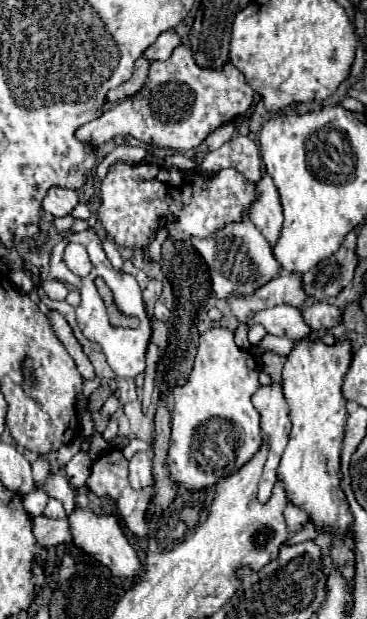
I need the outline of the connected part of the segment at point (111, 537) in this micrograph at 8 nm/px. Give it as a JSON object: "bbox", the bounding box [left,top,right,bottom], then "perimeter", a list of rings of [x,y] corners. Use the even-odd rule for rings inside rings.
{"bbox":[67,504,139,576],"perimeter":[[[75,504],[73,512],[67,516],[69,520],[69,530],[73,536],[73,542],[77,548],[81,548],[85,554],[89,554],[91,558],[95,558],[99,564],[107,566],[115,576],[137,576],[139,572],[139,558],[135,554],[135,550],[131,548],[131,544],[127,542],[119,518],[115,514],[95,514],[91,508],[87,506],[79,506]]]}

